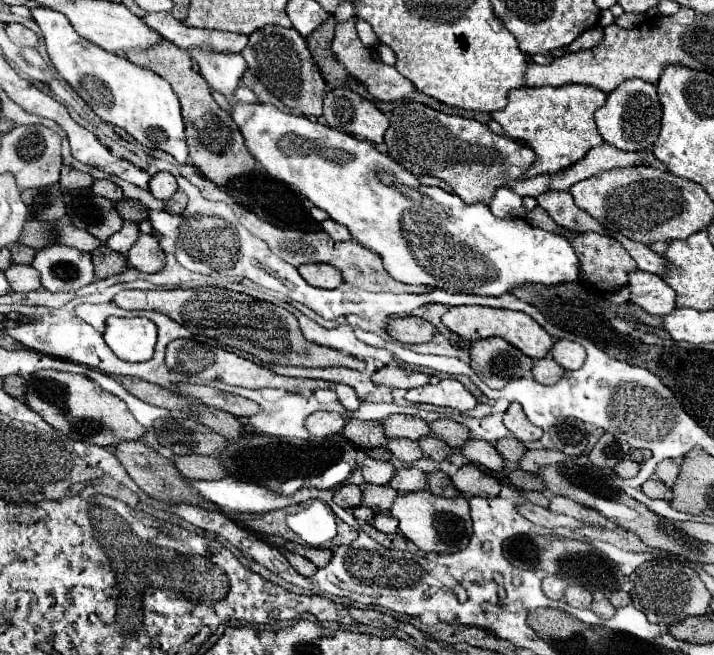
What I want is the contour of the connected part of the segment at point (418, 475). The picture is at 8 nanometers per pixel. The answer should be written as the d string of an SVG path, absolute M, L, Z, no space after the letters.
M402 466L394 472L394 476L388 484L398 492L416 492L416 490L424 490L426 482L428 480L426 480L426 474L422 470Z

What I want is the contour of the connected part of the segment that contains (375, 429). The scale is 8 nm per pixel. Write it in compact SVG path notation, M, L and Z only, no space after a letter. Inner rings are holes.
M348 420L342 428L342 434L356 444L358 448L374 448L374 446L386 446L384 430L380 422L364 422L364 420Z

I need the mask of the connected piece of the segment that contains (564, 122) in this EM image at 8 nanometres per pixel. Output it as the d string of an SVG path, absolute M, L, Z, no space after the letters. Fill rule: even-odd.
M564 84L564 86L544 86L544 88L528 88L526 86L526 88L510 90L506 108L492 112L492 120L496 120L504 128L506 136L512 136L516 140L524 140L538 154L538 160L530 166L526 176L538 176L538 174L544 174L544 172L554 174L558 170L564 170L564 168L572 166L590 148L604 142L600 138L598 130L596 130L596 124L594 124L594 112L604 102L606 102L606 94L602 90L598 90L598 88L588 86L588 84Z

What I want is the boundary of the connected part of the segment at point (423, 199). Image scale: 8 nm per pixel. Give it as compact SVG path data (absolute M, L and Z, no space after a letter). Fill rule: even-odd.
M196 48L192 52L192 56L196 60L200 60L200 72L202 76L206 78L208 86L214 88L214 91L220 92L228 100L230 100L230 106L232 108L232 118L234 122L238 122L238 128L246 140L246 146L250 150L250 154L268 170L268 174L276 180L282 180L286 184L290 184L292 188L296 188L302 196L306 196L314 206L318 206L320 210L326 210L328 216L332 220L336 220L338 224L346 226L352 234L352 238L362 244L364 248L376 252L382 262L384 262L384 268L386 272L394 278L394 280L400 280L400 282L406 282L406 284L424 284L424 286L430 286L430 288L442 288L446 292L464 292L464 294L480 294L480 296L500 296L500 294L506 294L508 290L516 288L516 286L522 286L522 284L558 284L558 282L580 282L582 280L582 270L580 270L580 262L578 262L578 256L572 248L572 244L560 236L560 234L554 234L554 232L546 232L546 230L540 230L532 224L528 224L526 220L522 218L514 218L514 220L500 220L500 218L494 218L494 214L490 212L488 206L484 204L464 204L456 194L450 194L450 192L444 192L442 188L436 188L436 186L422 186L418 182L418 178L404 170L398 162L394 162L388 154L382 154L374 148L372 142L366 142L366 140L358 140L346 132L340 132L340 130L334 130L330 126L324 126L320 122L312 122L304 116L294 116L294 114L286 114L282 110L278 110L276 106L272 104L242 104L242 102L235 102L231 98L234 98L234 90L238 86L240 80L243 77L244 70L246 70L246 60L242 58L242 54L220 54L220 52L210 52L210 50L204 50L204 48Z

